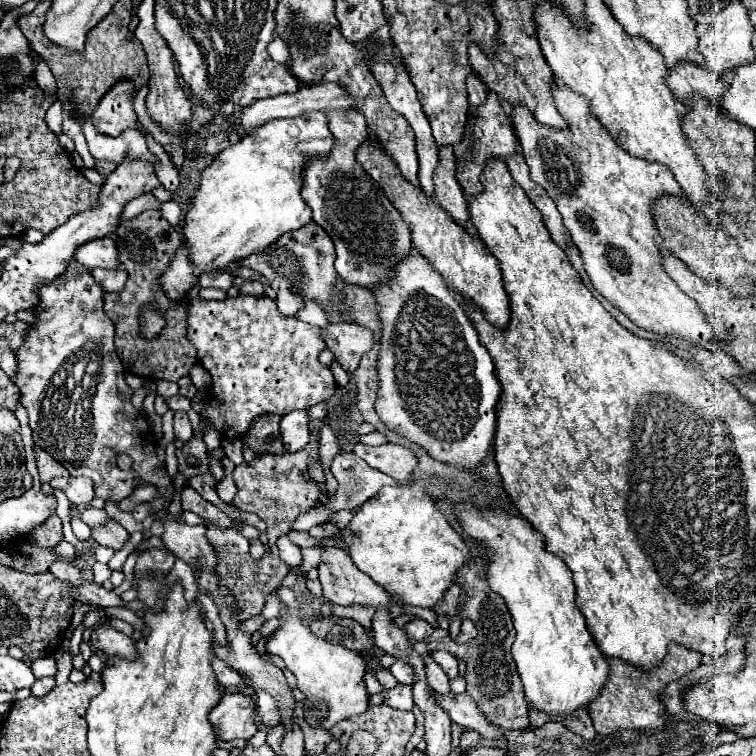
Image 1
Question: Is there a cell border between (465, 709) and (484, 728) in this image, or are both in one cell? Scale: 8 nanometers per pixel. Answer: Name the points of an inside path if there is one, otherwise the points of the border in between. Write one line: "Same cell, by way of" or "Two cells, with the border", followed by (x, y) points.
Same cell, by way of (476, 717)

